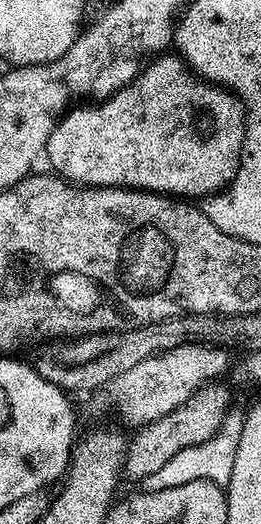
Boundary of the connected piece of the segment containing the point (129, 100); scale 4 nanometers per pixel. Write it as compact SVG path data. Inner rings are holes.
M160 55L155 58L151 63L153 65L145 64L143 68L141 68L140 72L137 74L135 78L128 85L124 86L124 88L117 90L115 94L111 97L107 98L106 103L100 103L97 109L92 109L88 113L88 121L84 121L80 125L80 129L84 133L76 133L72 137L72 145L64 145L60 149L60 153L56 153L52 157L52 165L51 168L56 171L62 171L63 176L67 178L67 180L73 183L87 183L93 187L127 187L129 189L143 189L145 191L155 191L157 193L162 193L165 195L179 195L184 199L196 199L192 197L200 197L199 199L207 198L209 195L215 195L231 185L234 178L236 178L236 172L238 171L238 167L240 166L240 152L242 151L242 147L244 146L244 105L241 103L240 98L236 96L235 93L215 84L209 83L203 79L201 79L179 56L173 55L173 57L164 57L168 55Z

